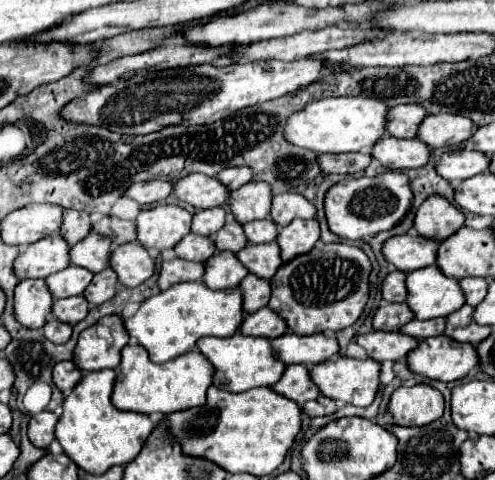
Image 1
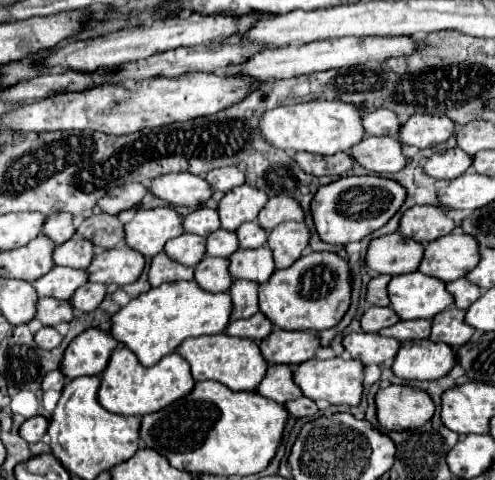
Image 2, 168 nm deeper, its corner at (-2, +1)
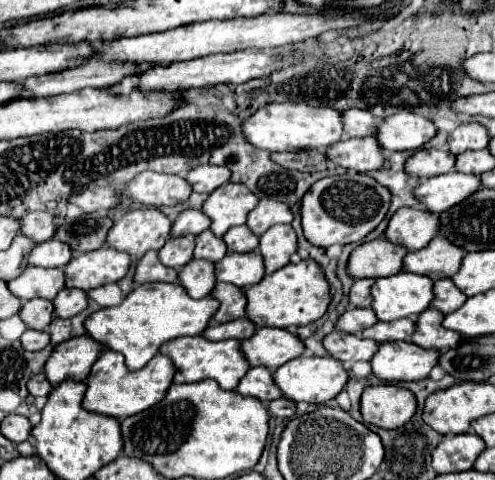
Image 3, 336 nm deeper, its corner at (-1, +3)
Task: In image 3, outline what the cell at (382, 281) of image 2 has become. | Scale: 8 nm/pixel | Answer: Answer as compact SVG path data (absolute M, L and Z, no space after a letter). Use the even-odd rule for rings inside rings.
M359 278L359 280L355 280L355 284L351 288L351 294L349 294L349 302L353 306L357 306L357 308L369 308L371 302L373 302L373 296L369 296L373 284L375 284L373 278Z

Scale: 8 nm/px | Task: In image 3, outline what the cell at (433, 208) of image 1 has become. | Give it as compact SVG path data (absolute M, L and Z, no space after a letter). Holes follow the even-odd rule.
M399 208L385 230L387 240L405 246L407 250L419 250L427 246L437 234L437 216L429 210Z

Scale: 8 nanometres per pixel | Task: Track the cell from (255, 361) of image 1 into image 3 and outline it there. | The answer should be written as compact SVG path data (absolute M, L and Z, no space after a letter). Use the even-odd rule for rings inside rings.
M191 336L191 338L175 338L169 340L165 346L159 350L161 354L169 356L177 368L177 374L173 378L175 384L183 382L201 382L207 378L213 378L219 382L223 390L235 390L245 372L251 368L249 362L245 360L245 354L241 352L241 342L239 340L223 340L223 342L213 342L203 336Z

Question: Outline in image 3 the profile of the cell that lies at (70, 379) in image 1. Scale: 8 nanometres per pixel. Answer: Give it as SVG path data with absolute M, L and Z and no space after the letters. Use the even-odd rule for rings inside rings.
M41 372L41 374L37 374L35 378L31 378L29 380L29 384L27 384L27 390L29 390L29 394L31 396L47 396L49 392L51 392L51 384L49 384L49 380L47 380L47 376L45 376L45 372Z

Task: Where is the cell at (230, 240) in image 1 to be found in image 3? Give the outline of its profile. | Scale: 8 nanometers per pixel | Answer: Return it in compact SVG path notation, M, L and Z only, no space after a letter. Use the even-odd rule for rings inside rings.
M205 230L197 236L197 246L195 246L195 252L193 252L195 258L219 262L225 254L227 254L227 248L225 248L223 238L213 236L213 232L209 232L209 230Z

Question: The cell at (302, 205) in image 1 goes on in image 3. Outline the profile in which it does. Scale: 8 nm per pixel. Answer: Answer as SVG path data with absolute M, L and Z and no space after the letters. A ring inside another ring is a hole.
M265 198L259 200L257 208L253 208L249 212L247 218L247 226L257 234L265 234L271 226L275 224L291 224L293 222L293 212L285 202L273 200L273 198Z

